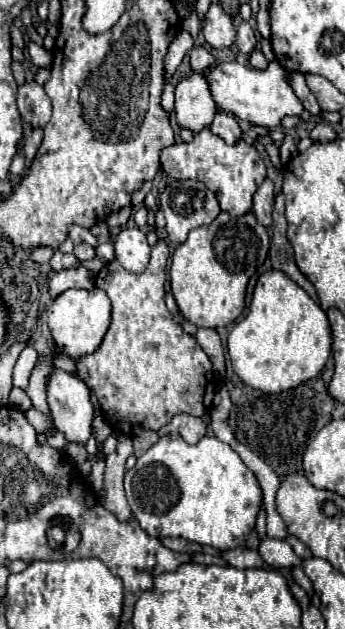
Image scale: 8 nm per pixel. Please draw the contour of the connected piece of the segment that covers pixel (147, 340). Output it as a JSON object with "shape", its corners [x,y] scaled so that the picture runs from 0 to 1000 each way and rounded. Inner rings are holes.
{"shape":[[[464,380],[441,393],[441,412],[417,434],[371,434],[342,415],[325,415],[272,440],[272,450],[330,475],[325,514],[290,552],[220,571],[220,599],[272,622],[325,685],[371,695],[423,682],[458,685],[516,657],[586,663],[609,653],[620,634],[603,564],[557,533],[510,517],[481,491],[487,405],[487,390]]]}

